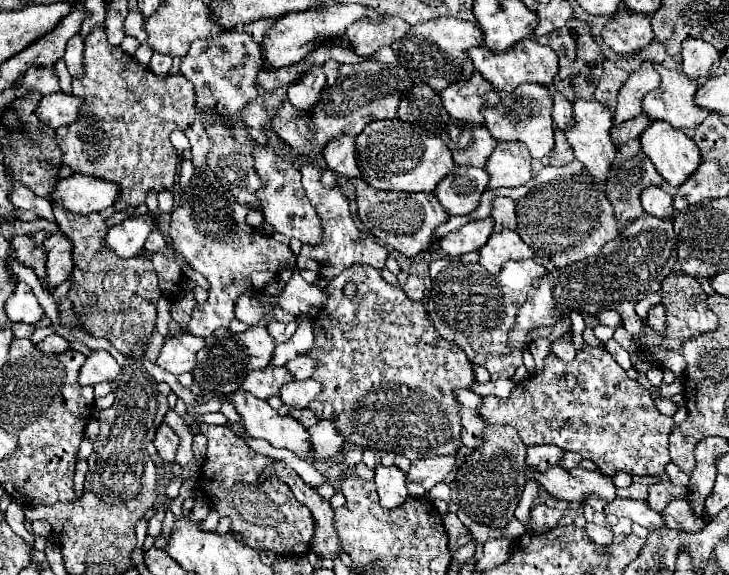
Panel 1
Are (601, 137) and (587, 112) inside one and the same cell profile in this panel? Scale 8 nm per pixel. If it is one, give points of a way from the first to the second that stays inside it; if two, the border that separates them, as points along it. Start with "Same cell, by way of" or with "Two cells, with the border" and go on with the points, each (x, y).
Same cell, by way of (599, 123)

